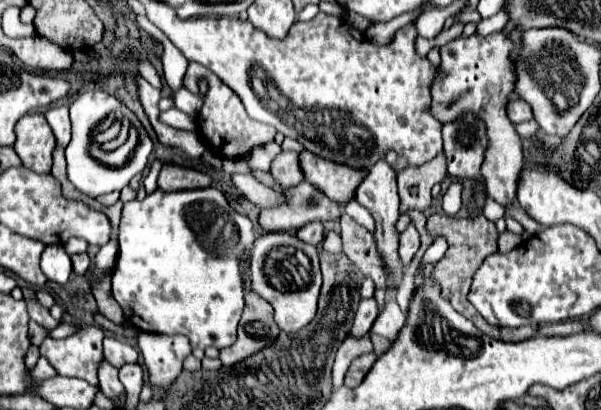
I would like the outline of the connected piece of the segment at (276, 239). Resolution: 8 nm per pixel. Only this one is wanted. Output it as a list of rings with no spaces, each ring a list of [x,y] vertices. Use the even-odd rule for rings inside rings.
[[[264,232],[256,238],[254,246],[252,246],[252,260],[250,260],[250,278],[252,278],[252,290],[256,294],[260,294],[264,300],[270,302],[270,306],[274,308],[274,322],[278,324],[278,328],[282,332],[298,332],[302,330],[306,324],[310,324],[310,320],[314,318],[314,312],[318,308],[318,296],[320,296],[320,286],[322,286],[322,274],[320,274],[320,264],[318,264],[318,252],[314,246],[306,246],[306,244],[300,244],[300,240],[296,242],[294,236],[288,236],[288,234],[278,234],[278,232]],[[290,240],[294,240],[294,246],[296,248],[302,248],[304,254],[310,258],[312,262],[312,282],[304,288],[304,290],[298,290],[298,292],[286,292],[286,288],[278,288],[278,284],[271,284],[270,278],[266,276],[266,268],[264,268],[264,262],[266,262],[266,254],[274,248],[274,246],[286,246],[286,244],[292,244]]]

